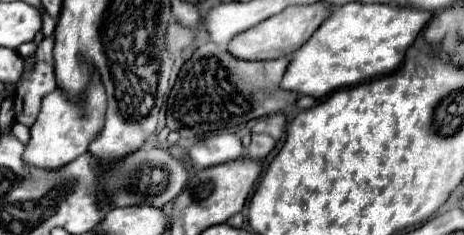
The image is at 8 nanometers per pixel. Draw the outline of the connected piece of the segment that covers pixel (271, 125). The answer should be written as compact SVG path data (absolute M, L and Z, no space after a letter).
M273 114L273 116L265 116L265 118L259 118L257 124L251 128L251 132L265 132L269 136L273 136L275 140L279 140L283 136L283 130L285 130L285 122L287 122L287 116L285 114Z

